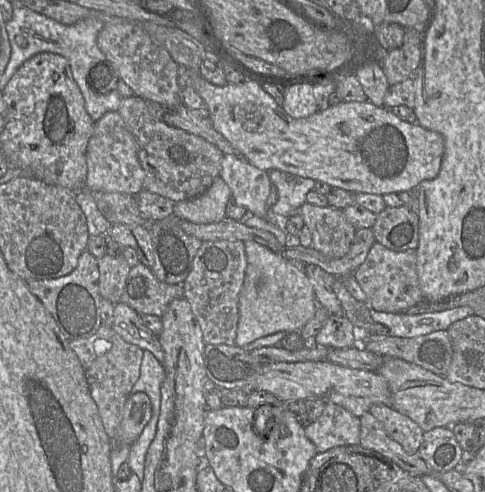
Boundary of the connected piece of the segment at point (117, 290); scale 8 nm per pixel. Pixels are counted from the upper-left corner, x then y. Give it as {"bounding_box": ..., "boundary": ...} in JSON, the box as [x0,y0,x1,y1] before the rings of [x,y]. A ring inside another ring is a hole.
{"bounding_box":[97,254,131,304],"boundary":[[[105,254],[97,259],[97,262],[99,269],[98,286],[100,296],[116,304],[121,300],[131,267],[121,254],[117,256]]]}

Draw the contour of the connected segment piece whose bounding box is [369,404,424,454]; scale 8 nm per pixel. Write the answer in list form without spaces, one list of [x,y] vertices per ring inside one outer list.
[[[383,404],[371,406],[369,413],[382,424],[386,433],[408,454],[418,452],[424,431],[417,423],[392,407]]]

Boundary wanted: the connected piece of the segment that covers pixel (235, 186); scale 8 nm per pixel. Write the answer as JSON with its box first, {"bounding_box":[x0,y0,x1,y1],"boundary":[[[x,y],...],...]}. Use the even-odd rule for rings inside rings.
{"bounding_box":[219,154,271,218],"boundary":[[[225,154],[221,162],[219,175],[231,190],[236,202],[248,212],[260,218],[268,218],[267,198],[270,195],[271,179],[267,171],[251,165],[241,155]]]}

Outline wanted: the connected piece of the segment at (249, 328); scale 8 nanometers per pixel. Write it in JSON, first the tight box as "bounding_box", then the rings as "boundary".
{"bounding_box":[235,240,318,347],"boundary":[[[248,240],[244,244],[247,267],[239,293],[235,345],[245,347],[258,338],[279,331],[299,332],[312,319],[318,307],[304,268],[255,241]]]}

